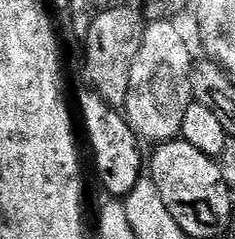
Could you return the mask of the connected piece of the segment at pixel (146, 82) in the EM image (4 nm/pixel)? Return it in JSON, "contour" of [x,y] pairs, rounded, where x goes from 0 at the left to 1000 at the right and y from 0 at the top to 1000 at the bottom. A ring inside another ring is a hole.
{"contour":[[[745,79],[647,84],[617,113],[604,209],[587,209],[587,243],[570,243],[570,276],[553,293],[553,393],[523,464],[536,473],[545,523],[574,544],[583,573],[613,594],[634,586],[647,611],[677,611],[702,586],[745,586],[770,565],[791,460],[826,423],[817,397],[826,230],[817,234],[813,209],[800,205],[779,142],[749,121],[749,96]]]}

